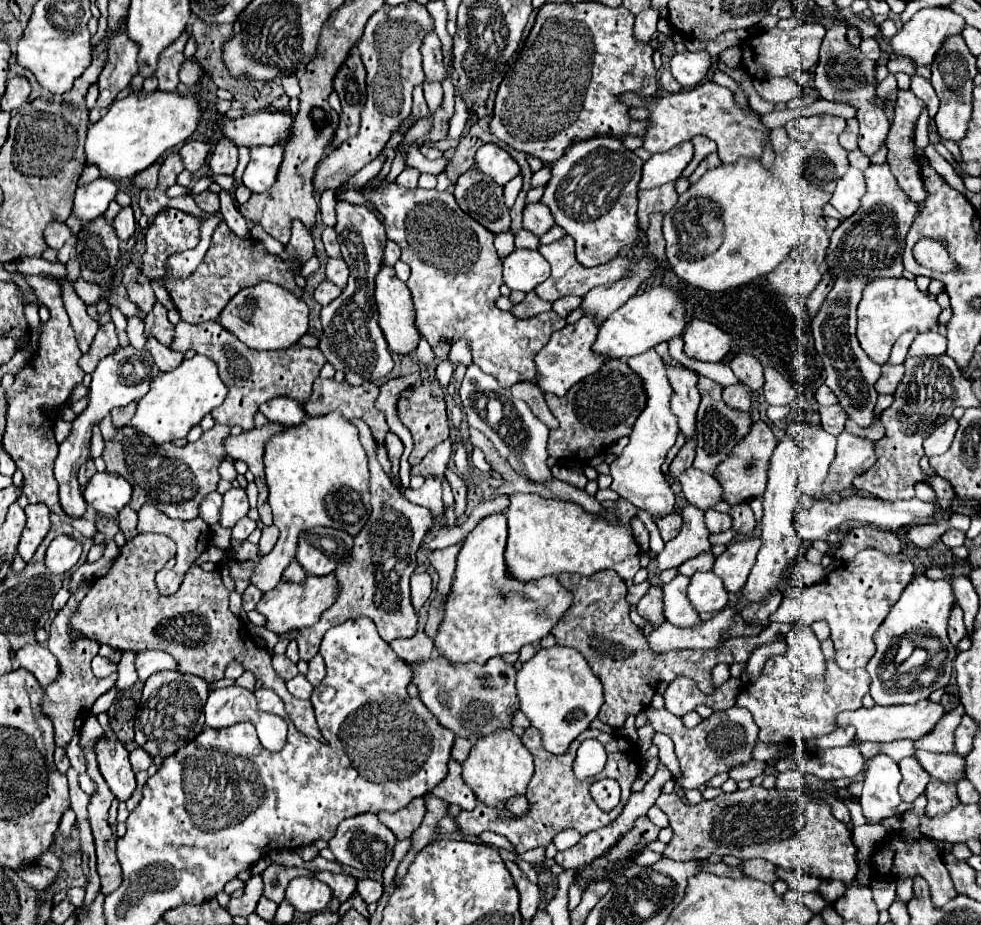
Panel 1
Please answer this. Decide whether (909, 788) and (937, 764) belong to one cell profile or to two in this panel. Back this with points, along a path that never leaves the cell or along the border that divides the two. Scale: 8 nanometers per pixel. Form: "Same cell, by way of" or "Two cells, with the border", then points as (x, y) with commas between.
Two cells, with the border (914, 756), (920, 762), (920, 765), (922, 765), (922, 767), (924, 767), (924, 769), (931, 775), (931, 778)

